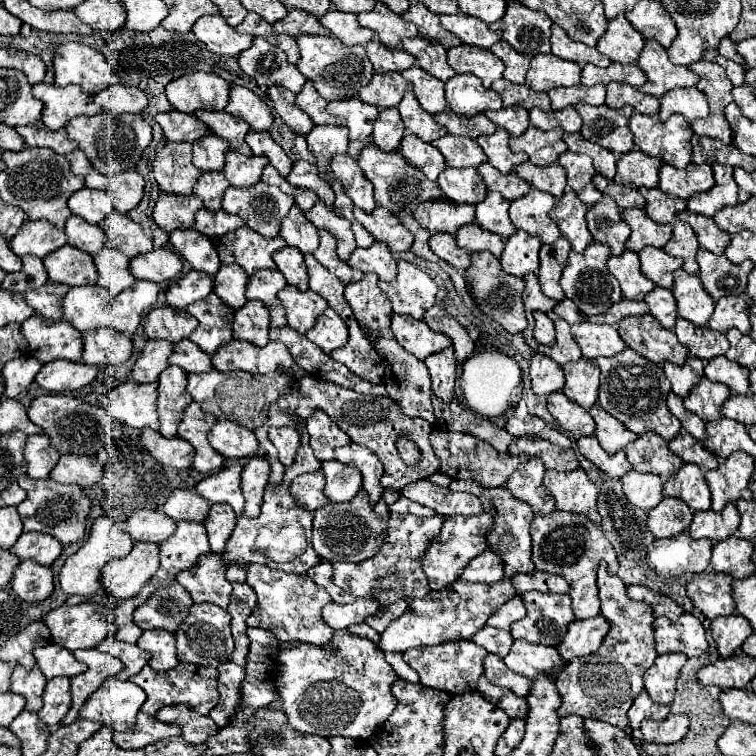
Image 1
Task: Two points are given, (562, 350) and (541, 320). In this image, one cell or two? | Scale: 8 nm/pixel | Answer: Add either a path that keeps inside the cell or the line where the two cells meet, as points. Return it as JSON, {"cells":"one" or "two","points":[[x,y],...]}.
{"cells":"two","points":[[533,335],[535,341],[537,341],[539,345],[553,346],[556,337],[557,322]]}

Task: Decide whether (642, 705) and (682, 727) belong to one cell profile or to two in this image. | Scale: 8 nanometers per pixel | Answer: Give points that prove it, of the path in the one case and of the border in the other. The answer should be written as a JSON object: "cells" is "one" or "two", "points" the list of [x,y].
{"cells":"two","points":[[638,734],[640,732],[640,726],[643,721],[665,721],[665,719],[667,719],[667,717],[670,714]]}

